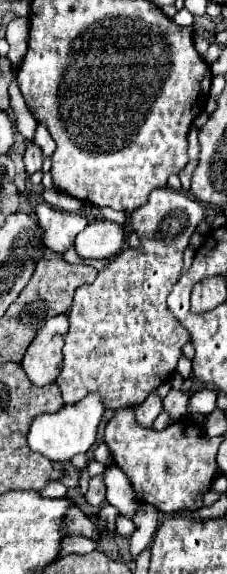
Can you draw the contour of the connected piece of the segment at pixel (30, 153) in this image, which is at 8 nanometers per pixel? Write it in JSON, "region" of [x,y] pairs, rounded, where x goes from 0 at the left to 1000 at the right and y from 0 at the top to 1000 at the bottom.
{"region":[[[123,251],[115,265],[106,265],[106,293],[123,303],[150,303],[159,296],[185,293],[185,282],[194,282],[194,272],[185,272],[185,258],[159,254],[159,251]]]}

